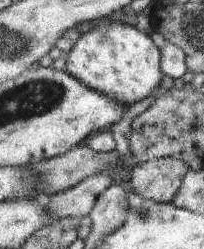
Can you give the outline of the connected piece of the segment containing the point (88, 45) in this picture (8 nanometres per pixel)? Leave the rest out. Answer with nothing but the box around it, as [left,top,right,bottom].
[66,18,163,107]

